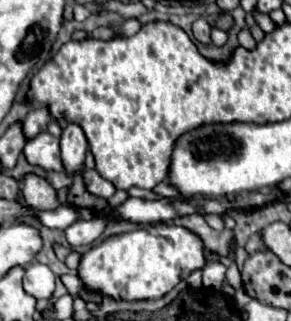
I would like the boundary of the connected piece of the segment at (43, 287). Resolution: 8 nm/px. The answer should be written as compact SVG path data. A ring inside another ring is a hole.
M36 262L24 270L24 280L22 280L24 292L34 298L48 300L54 292L54 282L56 282L54 272L44 264Z

